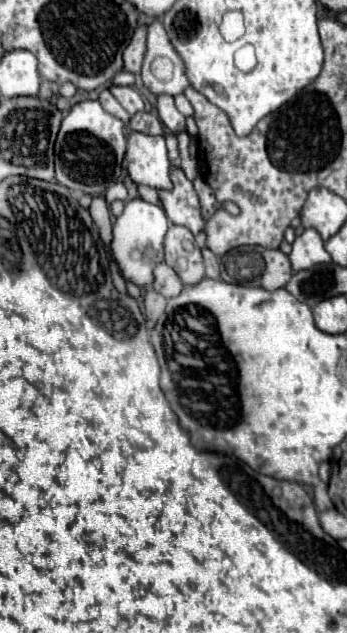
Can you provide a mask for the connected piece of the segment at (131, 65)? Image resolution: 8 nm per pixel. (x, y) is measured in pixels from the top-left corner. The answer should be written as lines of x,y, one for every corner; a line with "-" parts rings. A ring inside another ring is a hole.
145,26
135,30
129,46
123,50
123,70
139,74
143,64
143,54
145,54

